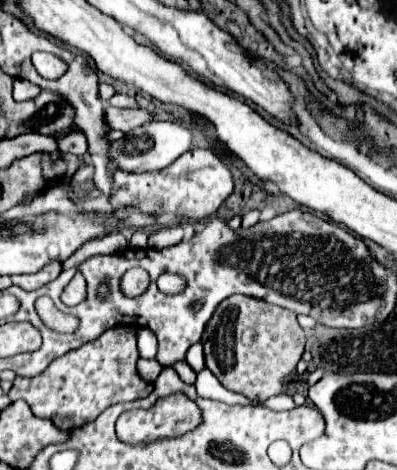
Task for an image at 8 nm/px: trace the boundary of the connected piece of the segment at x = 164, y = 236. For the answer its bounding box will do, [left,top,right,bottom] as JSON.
[149,226,183,250]

